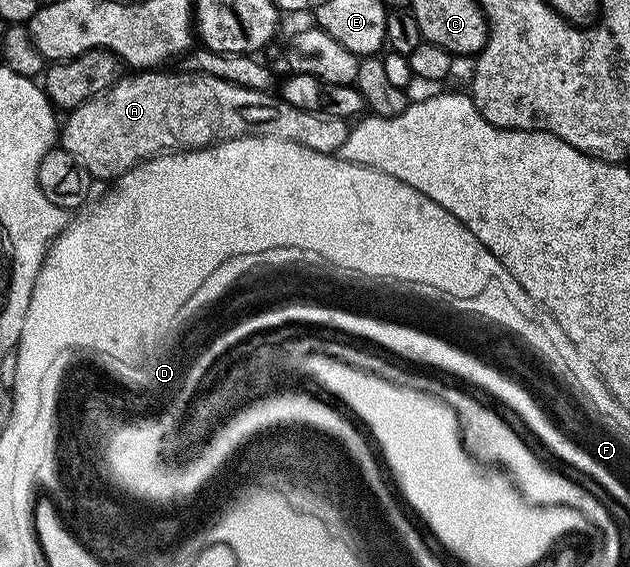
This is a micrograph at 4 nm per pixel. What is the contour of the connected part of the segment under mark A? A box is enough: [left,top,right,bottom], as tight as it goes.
[60,72,328,183]

